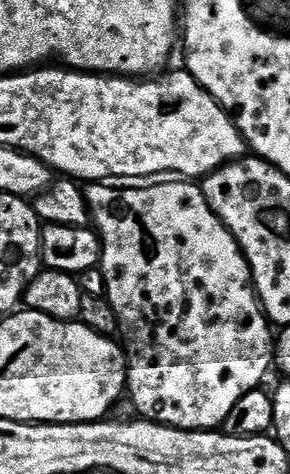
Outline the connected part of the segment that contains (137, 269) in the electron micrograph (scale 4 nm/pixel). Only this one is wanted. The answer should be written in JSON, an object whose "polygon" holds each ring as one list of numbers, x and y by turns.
{"polygon":[[168,178,163,182,152,182,149,188,140,186,116,186,108,182,92,182,87,185,88,211,91,223,100,237,100,263,98,272,104,275,103,295,110,302,114,314,120,323,122,347,128,357,128,387,127,395,132,395,132,404,139,415,145,420,152,420,155,424,165,424,171,428,181,428,191,432,216,430,227,425,234,406,246,394,257,391,264,380,264,375,274,364,274,331,273,325,264,314,264,307,260,305,260,298,256,294,256,284,252,280,252,271,248,259,238,246,234,234,210,210,204,197,203,187,199,183,189,182,184,178]]}

